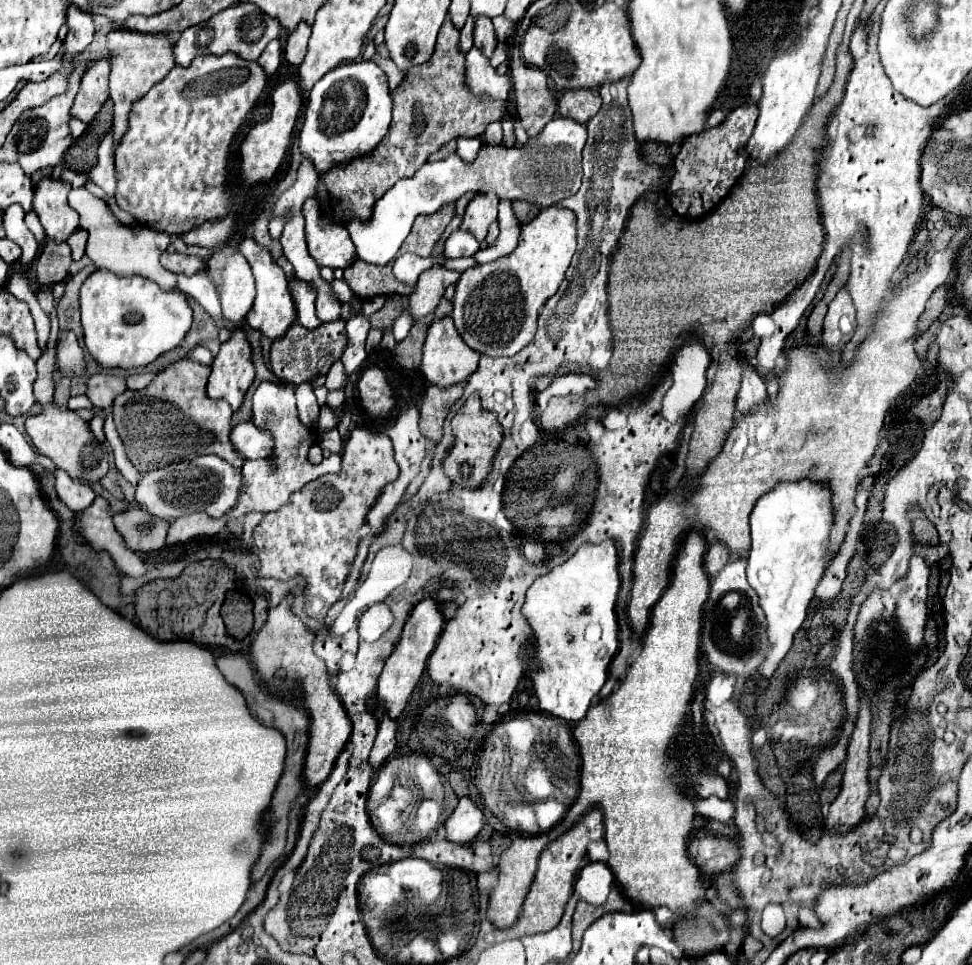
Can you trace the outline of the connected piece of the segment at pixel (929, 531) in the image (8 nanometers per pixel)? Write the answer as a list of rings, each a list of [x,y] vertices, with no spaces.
[[[912,509],[912,519],[914,519],[914,535],[920,545],[938,545],[938,533],[936,527],[924,517],[920,509]]]

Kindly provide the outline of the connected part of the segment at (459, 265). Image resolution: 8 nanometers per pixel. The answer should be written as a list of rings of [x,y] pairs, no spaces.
[[[468,257],[468,259],[448,259],[444,267],[448,267],[448,269],[458,269],[458,271],[466,271],[466,269],[470,269],[470,267],[476,267],[476,265],[478,265],[476,259],[474,259],[474,257]]]

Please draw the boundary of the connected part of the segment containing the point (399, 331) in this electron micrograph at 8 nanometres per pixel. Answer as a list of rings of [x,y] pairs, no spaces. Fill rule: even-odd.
[[[402,315],[402,317],[398,317],[396,323],[394,323],[394,337],[396,337],[396,341],[402,341],[402,339],[408,335],[410,327],[412,327],[412,319],[410,319],[410,315]]]

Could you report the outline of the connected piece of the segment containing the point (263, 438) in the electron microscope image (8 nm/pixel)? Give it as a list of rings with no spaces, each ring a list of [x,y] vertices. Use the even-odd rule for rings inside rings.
[[[252,421],[240,423],[232,429],[232,445],[250,459],[264,459],[272,453],[272,443],[274,439],[270,433],[264,433],[264,429],[258,429]]]

